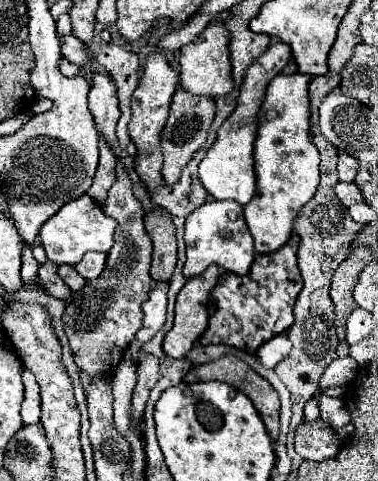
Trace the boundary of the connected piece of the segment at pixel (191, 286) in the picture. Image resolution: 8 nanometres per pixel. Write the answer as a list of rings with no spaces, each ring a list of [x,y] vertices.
[[[208,266],[200,276],[188,280],[184,284],[184,288],[178,292],[176,296],[176,316],[174,316],[174,326],[172,330],[166,334],[164,338],[164,352],[172,358],[182,358],[190,348],[192,344],[202,336],[202,332],[208,328],[208,312],[206,312],[206,304],[208,304],[208,296],[210,296],[210,290],[216,286],[218,282],[218,276],[220,276],[220,268],[218,266]]]

